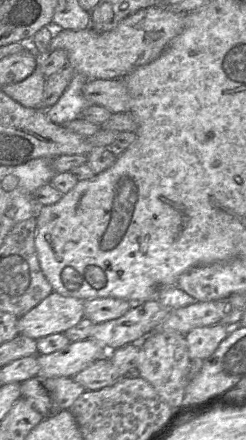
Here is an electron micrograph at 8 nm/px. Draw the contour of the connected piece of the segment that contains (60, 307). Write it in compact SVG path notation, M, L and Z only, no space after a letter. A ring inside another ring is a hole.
M53 291L19 318L19 335L37 340L66 332L84 318L84 302Z

